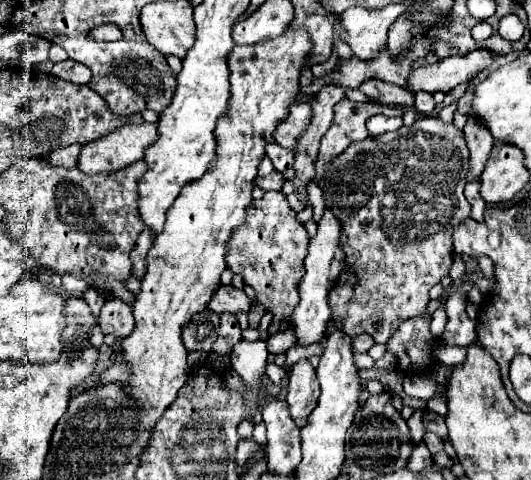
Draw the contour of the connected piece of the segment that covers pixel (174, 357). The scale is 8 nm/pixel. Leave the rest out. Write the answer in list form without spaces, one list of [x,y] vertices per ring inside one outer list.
[[[288,28],[280,38],[266,40],[256,46],[234,46],[228,54],[228,70],[230,70],[230,100],[228,112],[216,124],[216,160],[210,170],[196,182],[184,186],[176,202],[166,212],[166,224],[160,236],[154,238],[154,246],[148,252],[148,270],[140,282],[140,292],[134,296],[134,330],[122,340],[122,358],[130,366],[130,380],[124,384],[124,392],[136,402],[144,416],[136,420],[136,440],[130,446],[128,458],[134,458],[148,446],[150,430],[162,418],[164,410],[176,400],[178,390],[184,386],[188,378],[186,356],[188,350],[182,344],[182,330],[190,324],[192,316],[208,306],[210,296],[220,286],[220,274],[226,270],[224,254],[226,240],[240,222],[244,222],[246,206],[252,202],[252,180],[258,174],[258,164],[264,158],[264,146],[272,142],[272,130],[276,130],[276,122],[288,114],[288,104],[296,98],[300,68],[306,66],[308,52],[312,44],[304,30]]]

